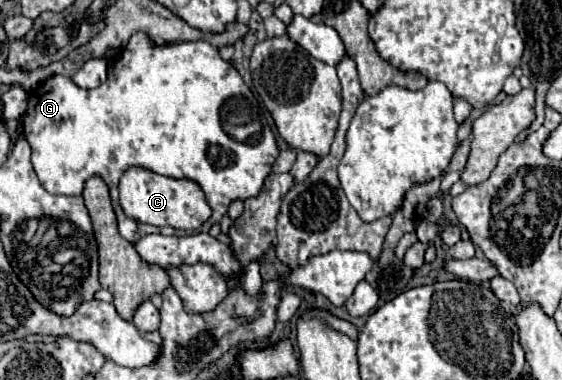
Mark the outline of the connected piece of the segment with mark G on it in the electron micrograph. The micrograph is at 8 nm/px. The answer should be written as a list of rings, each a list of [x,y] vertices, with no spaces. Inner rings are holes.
[[[143,31],[129,39],[123,47],[121,59],[113,63],[107,81],[97,89],[77,87],[71,77],[63,75],[43,81],[29,93],[29,107],[21,115],[21,123],[25,139],[31,145],[31,163],[41,185],[55,195],[81,195],[89,177],[101,177],[109,185],[119,229],[129,229],[119,231],[129,243],[137,243],[147,233],[185,237],[209,231],[209,227],[219,223],[227,213],[231,201],[255,197],[261,191],[265,177],[271,173],[271,167],[279,157],[275,135],[271,133],[271,127],[263,123],[259,101],[245,85],[239,71],[229,61],[221,59],[217,47],[211,47],[207,41],[173,41],[157,45]],[[129,165],[145,165],[155,173],[197,181],[213,209],[211,219],[195,231],[153,227],[129,219],[117,201],[117,183]]]

